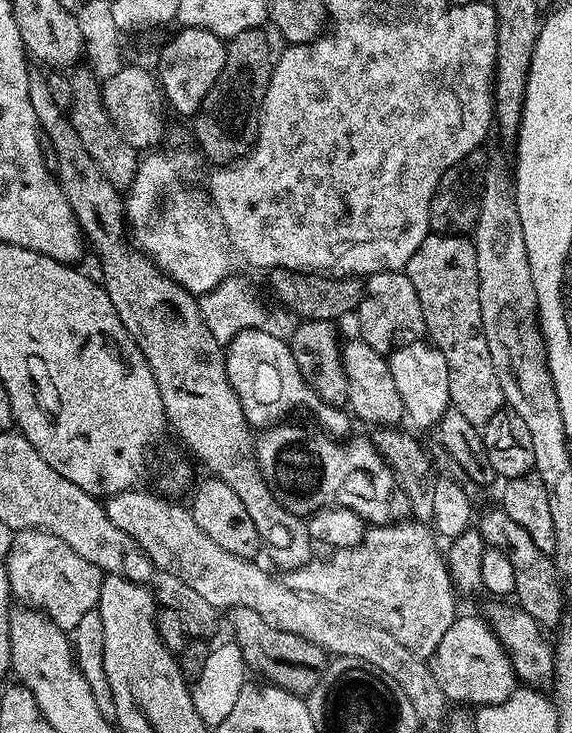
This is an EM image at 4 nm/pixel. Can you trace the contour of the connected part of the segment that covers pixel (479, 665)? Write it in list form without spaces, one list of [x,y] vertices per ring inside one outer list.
[[[457,615],[456,621],[442,634],[442,642],[438,642],[438,650],[430,658],[430,667],[434,678],[438,678],[438,686],[442,686],[442,694],[453,705],[468,706],[472,703],[475,706],[486,704],[501,704],[510,698],[518,687],[518,677],[512,668],[512,660],[508,652],[502,646],[502,642],[493,634],[492,626],[487,619],[476,616]]]

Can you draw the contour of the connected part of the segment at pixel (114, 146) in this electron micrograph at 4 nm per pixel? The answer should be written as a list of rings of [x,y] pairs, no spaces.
[[[80,66],[72,74],[70,115],[74,131],[78,133],[82,146],[86,146],[90,158],[94,158],[98,170],[102,170],[104,177],[116,188],[127,189],[128,185],[132,183],[136,168],[141,162],[138,150],[134,146],[130,146],[130,142],[126,142],[126,138],[122,138],[122,134],[118,134],[118,130],[104,105],[102,81],[95,76],[92,69],[88,66]]]

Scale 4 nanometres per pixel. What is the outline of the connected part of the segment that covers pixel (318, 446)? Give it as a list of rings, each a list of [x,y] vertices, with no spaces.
[[[279,422],[273,424],[273,426],[269,427],[267,430],[261,431],[254,444],[256,449],[256,461],[260,464],[260,471],[268,477],[268,484],[272,487],[274,498],[278,498],[278,502],[282,502],[282,506],[286,506],[286,510],[290,510],[298,517],[307,518],[311,516],[313,512],[321,512],[324,508],[349,508],[358,513],[361,520],[372,526],[377,524],[395,524],[403,521],[403,516],[407,517],[409,515],[410,509],[406,494],[398,490],[396,476],[392,473],[392,467],[384,461],[383,456],[380,455],[380,451],[372,445],[371,439],[364,438],[364,440],[352,440],[353,438],[348,438],[341,442],[339,439],[333,439],[332,436],[321,431],[319,427],[312,426],[312,428],[303,428],[300,424],[288,423],[289,422]]]

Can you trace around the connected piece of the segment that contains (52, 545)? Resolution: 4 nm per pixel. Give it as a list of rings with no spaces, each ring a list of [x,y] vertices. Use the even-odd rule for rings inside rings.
[[[21,528],[13,536],[16,537],[6,557],[13,597],[21,605],[42,609],[44,615],[59,628],[76,628],[82,614],[93,611],[100,603],[100,568],[86,562],[82,554],[74,554],[62,538],[41,528]]]

